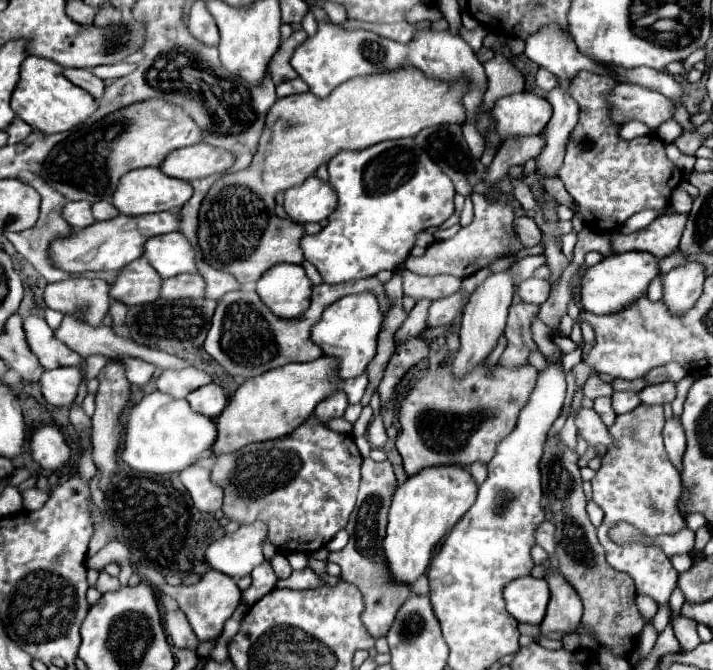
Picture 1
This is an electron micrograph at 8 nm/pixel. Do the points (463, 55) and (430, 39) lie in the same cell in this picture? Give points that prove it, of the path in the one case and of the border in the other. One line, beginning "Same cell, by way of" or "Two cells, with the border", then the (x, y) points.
Same cell, by way of (464, 50)

